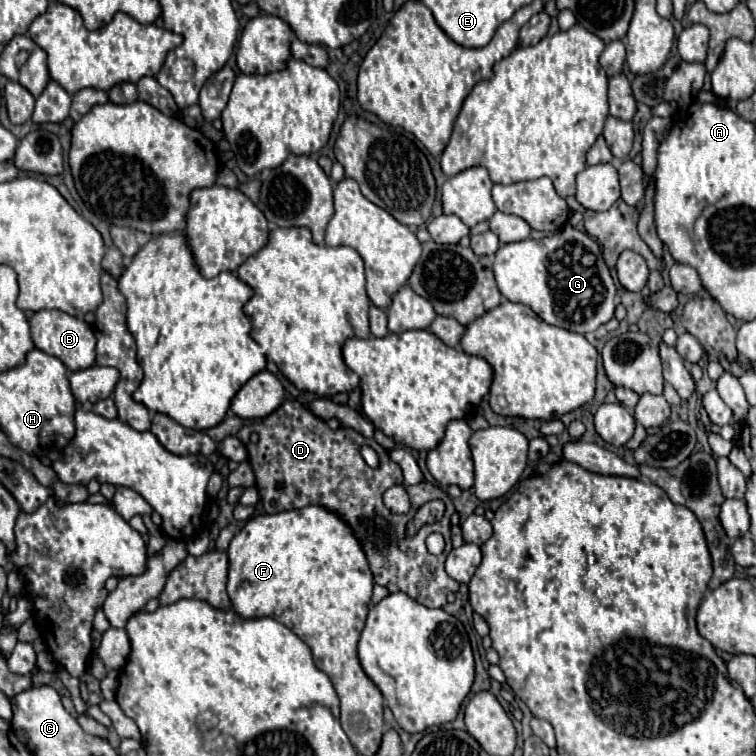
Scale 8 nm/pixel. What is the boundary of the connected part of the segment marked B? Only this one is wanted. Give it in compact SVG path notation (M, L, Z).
M40 310L30 318L30 330L32 330L34 346L50 356L56 356L60 362L64 362L68 370L76 372L76 370L90 368L94 364L96 336L84 320L74 318L62 310Z

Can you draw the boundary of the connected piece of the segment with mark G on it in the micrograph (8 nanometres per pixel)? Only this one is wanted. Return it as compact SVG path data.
M566 224L566 232L558 232L558 238L528 238L512 244L502 244L494 256L494 278L498 282L498 290L510 302L530 306L544 322L552 326L560 326L570 332L586 334L606 324L614 316L614 280L610 276L608 266L602 260L600 246L586 232L576 230Z

